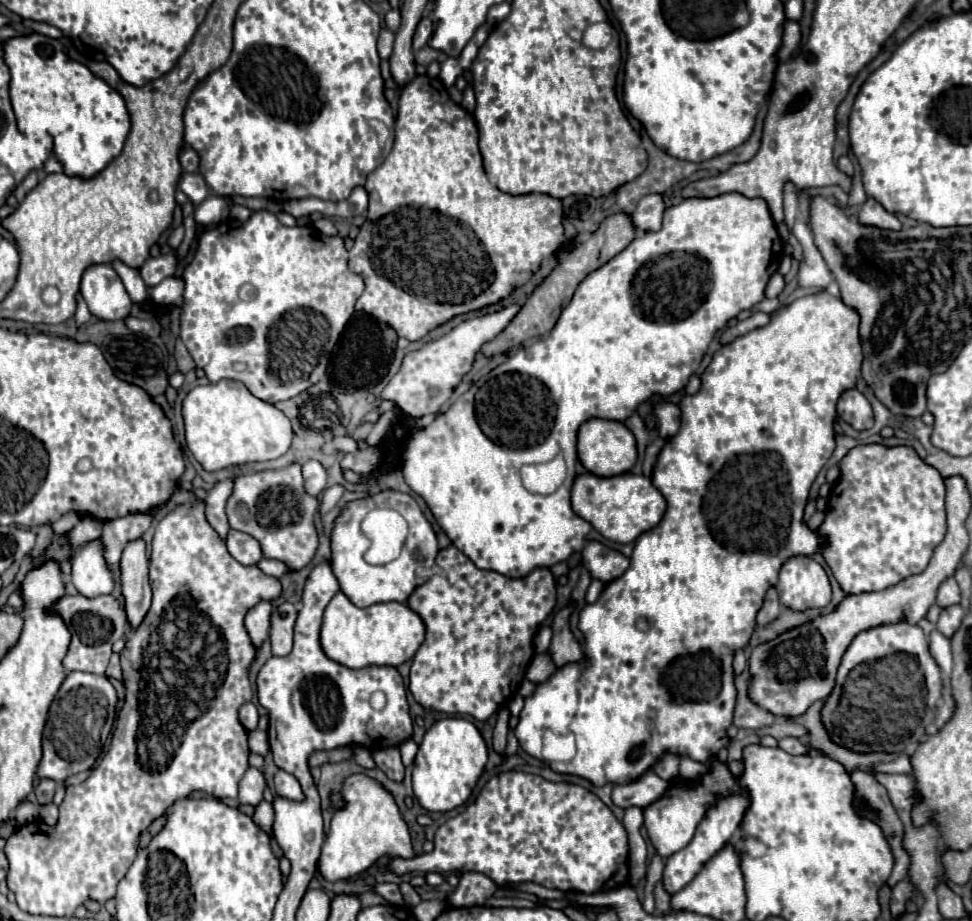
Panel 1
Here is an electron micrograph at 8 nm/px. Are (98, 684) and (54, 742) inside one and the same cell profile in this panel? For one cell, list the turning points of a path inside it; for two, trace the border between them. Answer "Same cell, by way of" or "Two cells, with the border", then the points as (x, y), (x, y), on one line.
Same cell, by way of (77, 715)

